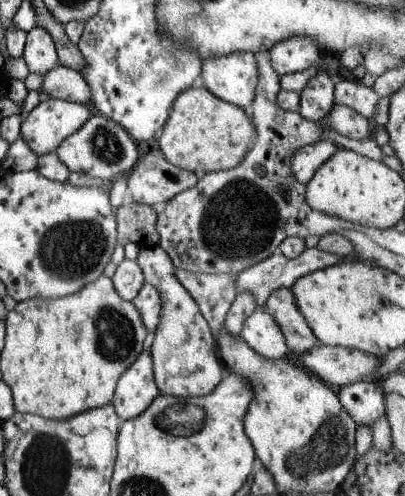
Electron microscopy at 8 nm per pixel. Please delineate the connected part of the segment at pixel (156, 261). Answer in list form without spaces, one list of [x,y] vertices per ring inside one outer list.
[[[158,245],[137,251],[144,282],[157,289],[161,297],[158,324],[155,326],[154,339],[149,347],[153,379],[160,394],[178,398],[205,397],[212,392],[223,378],[222,364],[214,338],[206,320],[198,310],[192,297],[175,279],[175,266],[170,257]]]

